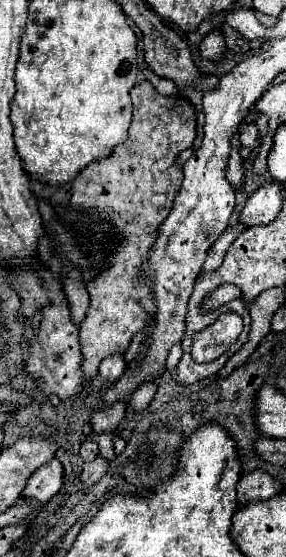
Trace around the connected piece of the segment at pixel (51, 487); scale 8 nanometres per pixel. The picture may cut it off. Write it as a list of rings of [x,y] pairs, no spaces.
[[[58,459],[38,467],[26,481],[26,487],[22,489],[22,497],[24,499],[36,499],[46,503],[48,499],[52,499],[62,487],[62,463]]]

